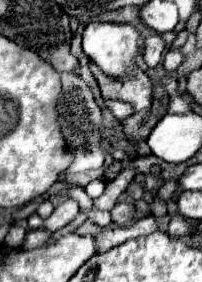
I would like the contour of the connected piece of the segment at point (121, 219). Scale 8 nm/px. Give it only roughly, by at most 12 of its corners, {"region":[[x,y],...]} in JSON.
{"region":[[117,203],[111,209],[113,223],[131,225],[135,205]]}

